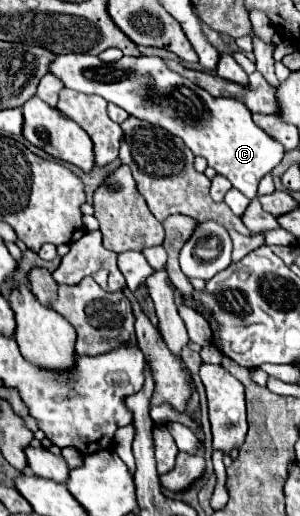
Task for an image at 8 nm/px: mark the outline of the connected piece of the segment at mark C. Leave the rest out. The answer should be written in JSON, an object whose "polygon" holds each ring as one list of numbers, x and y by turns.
{"polygon":[[65,54,65,56,55,56,55,60,49,66,51,74,57,74,57,78,65,84,65,88,83,92,83,94,97,94,103,96,107,102,113,102,115,106,121,106,125,112,139,120,147,120,151,124,163,126,167,132,179,136,187,148,193,150,195,156,203,156,207,164,221,176,225,176,233,188,243,192,247,198,255,198,257,194,257,184,259,180,273,170,283,158,283,146,269,138,261,128,257,128,251,120,251,112,247,110,245,104,237,102,235,98,215,98,197,84,189,82,187,78,171,72,165,62,157,56,123,56,117,62,105,64,97,56,89,54]]}

